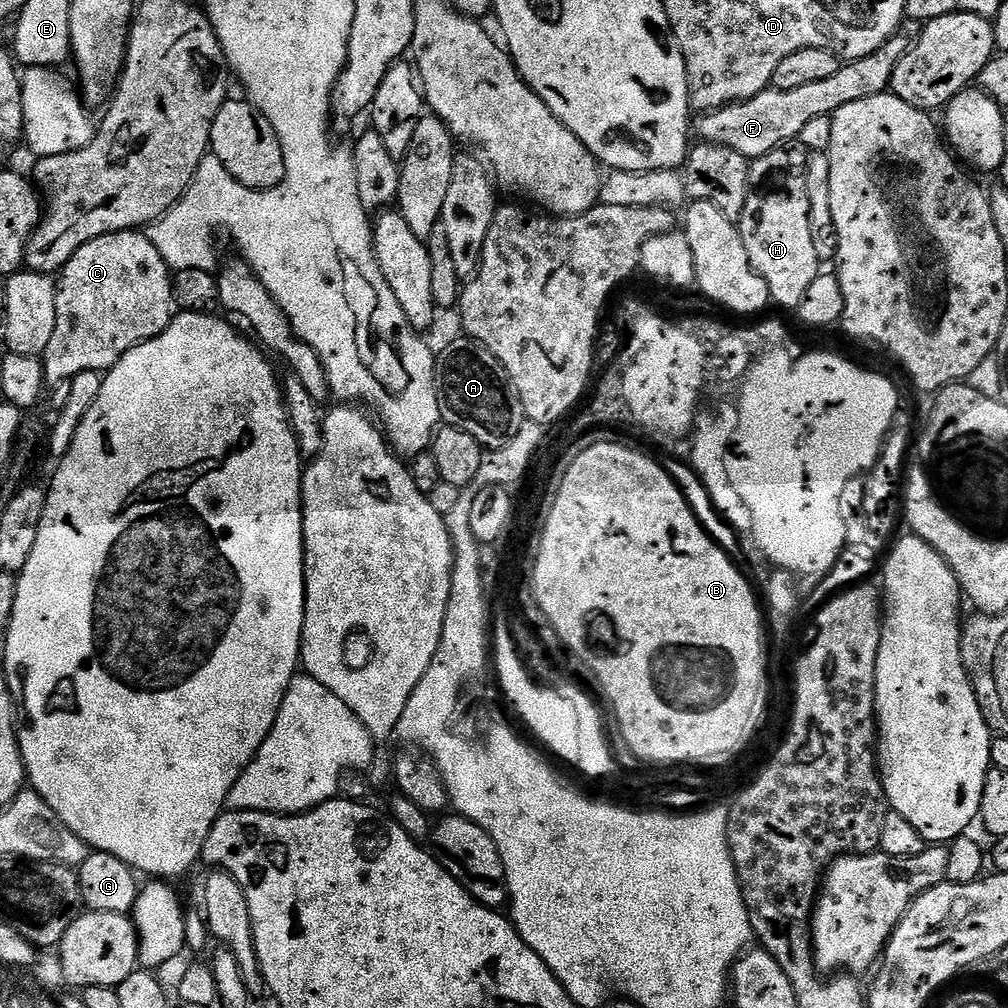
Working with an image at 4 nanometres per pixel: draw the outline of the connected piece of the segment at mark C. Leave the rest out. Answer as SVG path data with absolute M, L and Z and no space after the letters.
M143 231L115 232L86 242L58 273L54 334L50 334L50 346L46 346L42 357L45 381L63 385L83 372L107 373L130 349L162 334L174 315L172 277L162 254Z

